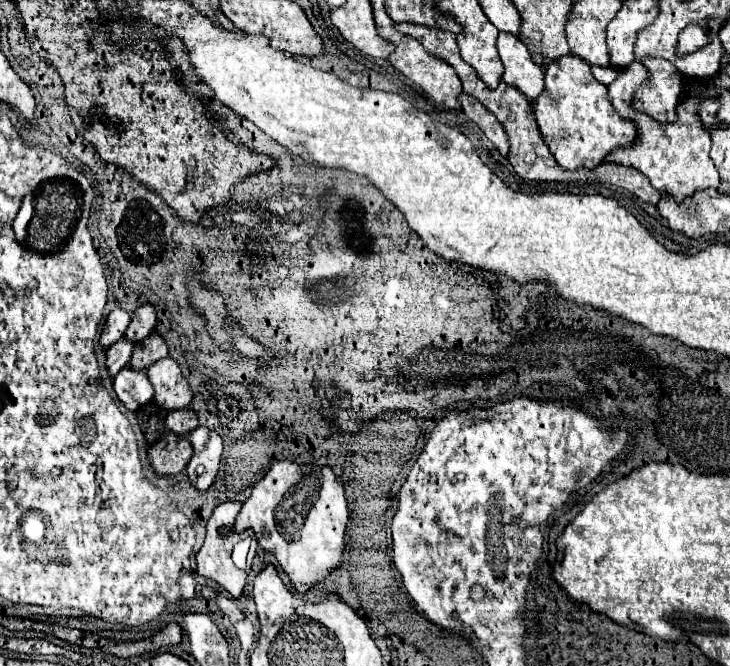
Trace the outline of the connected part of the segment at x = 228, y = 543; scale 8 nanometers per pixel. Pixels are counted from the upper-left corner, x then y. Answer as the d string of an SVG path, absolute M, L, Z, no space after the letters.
M222 527L218 529L218 537L206 537L202 549L196 555L198 575L222 585L234 599L242 595L246 585L246 571L238 569L230 557L238 541L240 537L236 537L230 527Z

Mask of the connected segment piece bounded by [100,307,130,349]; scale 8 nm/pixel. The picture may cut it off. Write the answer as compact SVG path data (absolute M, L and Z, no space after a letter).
M116 307L116 309L108 315L108 319L106 319L104 331L102 331L102 335L100 335L100 345L102 345L104 349L108 349L112 343L116 343L118 339L122 339L122 337L124 337L124 331L126 331L126 327L128 327L128 323L130 323L130 315L128 315L124 309Z

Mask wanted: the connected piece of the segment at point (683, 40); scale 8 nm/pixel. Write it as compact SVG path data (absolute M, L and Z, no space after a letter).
M690 23L680 33L676 43L676 55L688 55L692 51L700 51L700 47L708 45L708 23Z

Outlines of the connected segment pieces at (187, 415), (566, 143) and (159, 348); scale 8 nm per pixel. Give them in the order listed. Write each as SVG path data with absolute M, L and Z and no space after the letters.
M180 409L174 413L170 411L166 415L166 427L170 429L170 433L186 437L190 431L194 431L198 427L198 417L192 409Z
M568 53L556 59L556 63L550 63L544 69L544 75L546 87L534 101L534 115L544 139L548 139L548 147L558 165L562 165L564 169L594 169L604 161L608 153L634 143L634 123L622 119L614 111L608 97L608 87L594 79L590 65L584 59Z
M152 333L150 337L146 337L140 343L134 343L134 351L132 351L132 359L130 359L130 367L134 371L144 371L148 369L152 363L156 363L158 359L168 357L168 347L164 343L164 339L158 333Z

